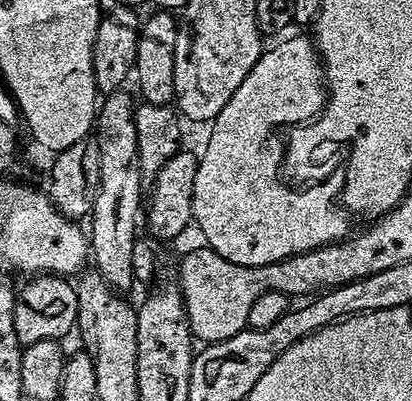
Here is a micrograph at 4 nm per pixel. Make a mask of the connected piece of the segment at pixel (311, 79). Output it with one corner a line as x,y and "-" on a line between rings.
288,37
262,52
255,67
247,71
247,79
243,79
235,95
227,99
227,107
223,107
208,126
209,138
205,141
205,150
200,150
195,171
193,221
205,236
204,244
231,263
256,269
276,261
288,261
297,253
332,245
350,232
346,210
338,202
338,206
333,202
339,197
336,180
326,179
308,187
297,187
301,188
297,190
288,189
281,182
283,141
277,138
277,129
284,130
314,120
325,108
327,96
325,71
316,44
310,38
308,41
305,37

